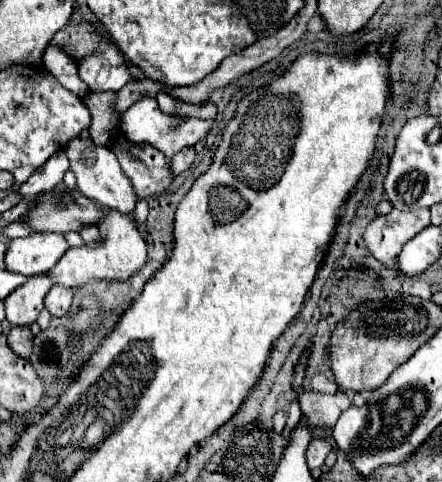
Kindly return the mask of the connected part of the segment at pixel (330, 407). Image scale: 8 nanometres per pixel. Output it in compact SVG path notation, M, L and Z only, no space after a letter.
M308 391L298 397L298 403L302 407L302 415L314 427L334 427L340 413L352 407L352 401L342 391L334 395L322 395L322 393Z

